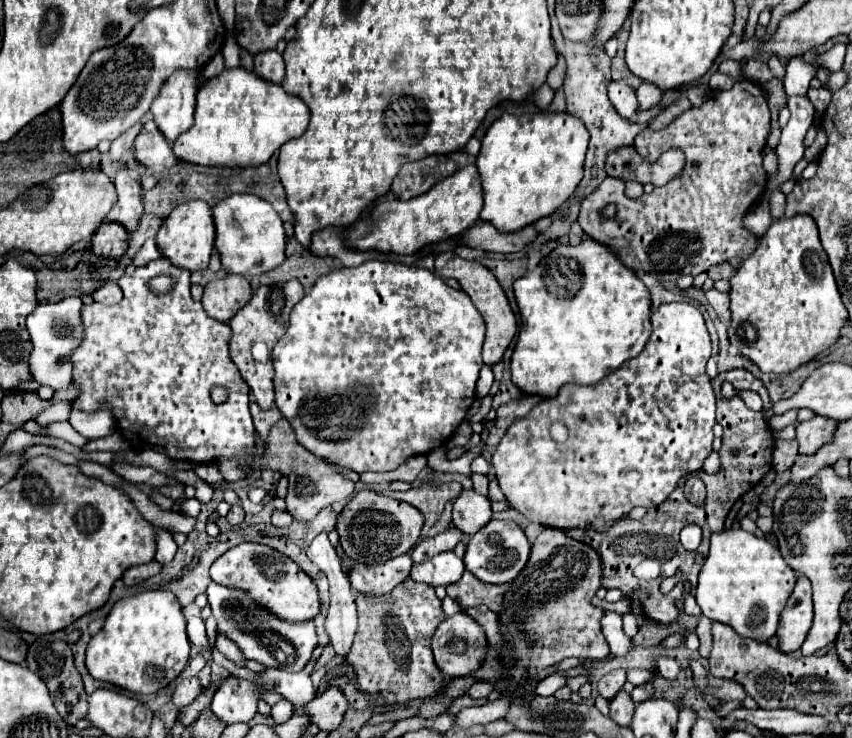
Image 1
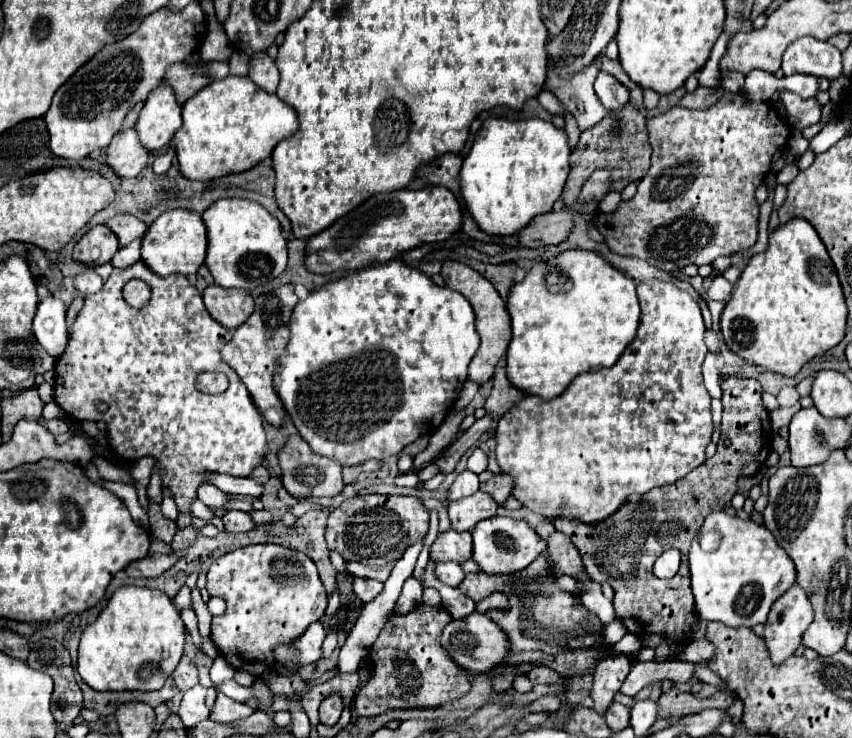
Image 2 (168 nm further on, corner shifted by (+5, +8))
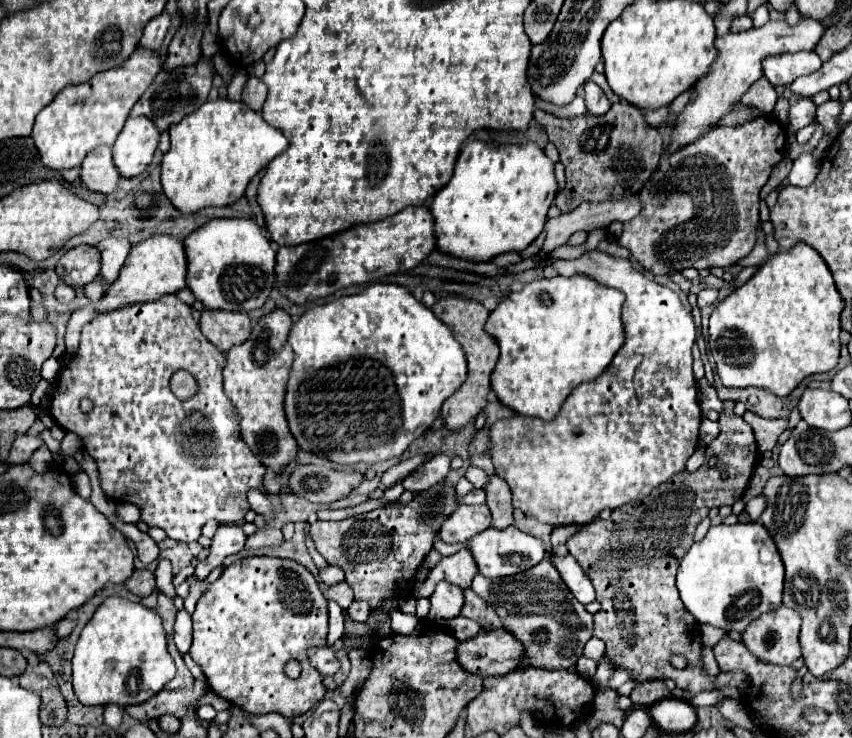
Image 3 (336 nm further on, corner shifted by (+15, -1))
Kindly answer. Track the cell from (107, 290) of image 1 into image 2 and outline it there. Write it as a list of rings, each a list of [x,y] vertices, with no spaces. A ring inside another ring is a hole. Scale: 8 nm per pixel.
[[[86,271],[74,279],[74,285],[82,295],[96,295],[102,291],[104,281],[100,279],[100,275],[96,271]]]

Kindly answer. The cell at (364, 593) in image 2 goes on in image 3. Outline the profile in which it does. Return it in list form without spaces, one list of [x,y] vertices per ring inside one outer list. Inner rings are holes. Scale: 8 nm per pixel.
[[[354,600],[354,604],[348,608],[348,616],[354,622],[366,622],[368,620],[368,614],[370,614],[370,608],[362,600]]]

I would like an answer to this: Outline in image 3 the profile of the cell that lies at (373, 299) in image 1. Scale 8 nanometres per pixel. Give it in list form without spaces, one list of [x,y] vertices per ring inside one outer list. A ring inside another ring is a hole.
[[[372,284],[362,294],[306,310],[292,326],[288,344],[296,354],[284,402],[290,430],[302,450],[336,464],[376,464],[402,456],[412,440],[432,428],[444,400],[466,380],[464,350],[448,326],[396,284]]]

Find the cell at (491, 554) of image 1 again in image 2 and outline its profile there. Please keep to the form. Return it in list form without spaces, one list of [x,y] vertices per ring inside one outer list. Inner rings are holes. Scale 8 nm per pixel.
[[[498,515],[480,521],[472,531],[472,539],[474,539],[472,559],[486,573],[516,573],[516,571],[522,571],[546,549],[546,541],[542,541],[534,533],[534,529],[528,527],[524,521],[510,519],[510,517],[498,517]]]

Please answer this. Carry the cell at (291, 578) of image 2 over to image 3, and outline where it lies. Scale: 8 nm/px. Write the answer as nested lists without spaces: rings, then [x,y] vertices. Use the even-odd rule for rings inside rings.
[[[268,556],[242,558],[230,564],[198,600],[192,620],[194,640],[190,646],[190,656],[202,668],[210,690],[230,704],[240,706],[254,716],[278,712],[294,718],[306,714],[324,698],[326,686],[322,684],[322,674],[312,668],[308,650],[326,646],[328,600],[320,592],[316,578],[302,564]],[[288,660],[298,660],[302,664],[302,674],[298,680],[290,680],[284,674],[284,664]]]

